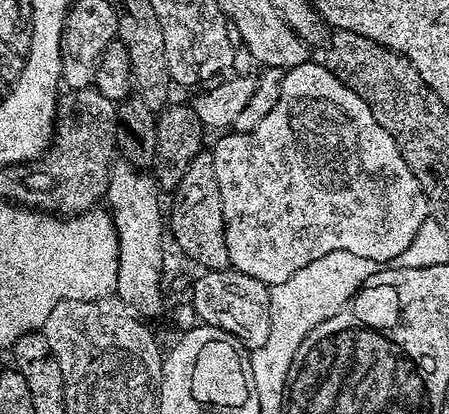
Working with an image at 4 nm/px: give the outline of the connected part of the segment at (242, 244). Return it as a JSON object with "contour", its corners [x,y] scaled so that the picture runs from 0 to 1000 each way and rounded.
{"contour":[[[702,145],[664,155],[655,164],[633,171],[628,193],[628,232],[619,232],[619,251],[601,268],[601,280],[546,324],[523,319],[501,321],[481,343],[481,355],[468,362],[477,415],[486,415],[486,464],[494,464],[494,522],[499,524],[499,558],[503,560],[503,609],[514,650],[539,657],[548,667],[566,667],[566,676],[584,676],[597,693],[610,693],[646,676],[655,657],[682,647],[682,638],[699,638],[699,628],[717,628],[717,618],[735,618],[735,609],[788,609],[788,618],[806,618],[815,628],[840,638],[873,638],[931,570],[931,551],[958,522],[953,476],[931,444],[922,415],[904,396],[878,329],[833,290],[833,271],[824,271],[820,254],[802,239],[788,220],[771,213],[762,193],[753,193],[733,174],[728,157],[713,159]]]}

